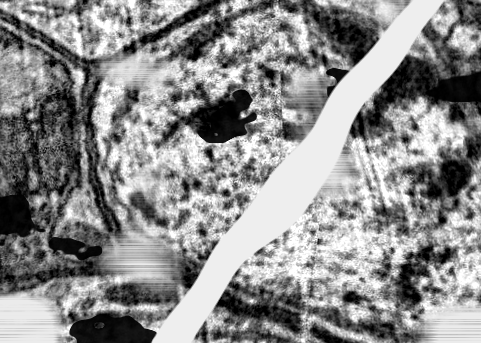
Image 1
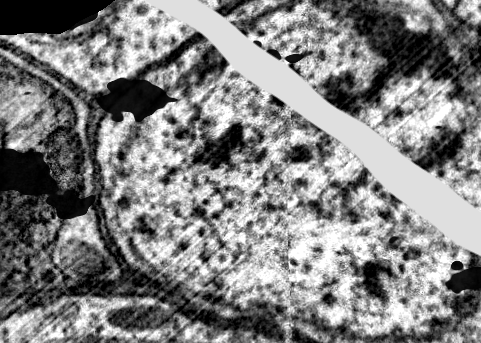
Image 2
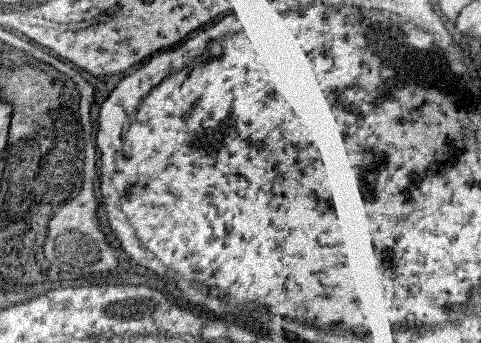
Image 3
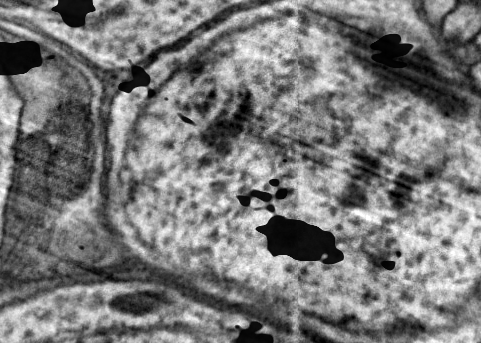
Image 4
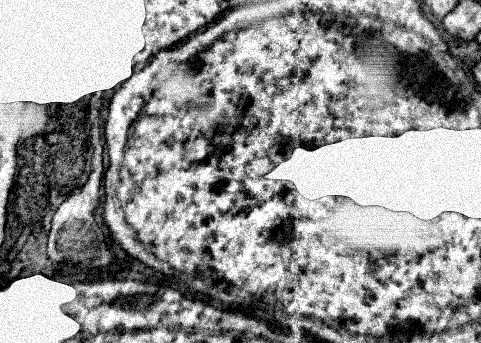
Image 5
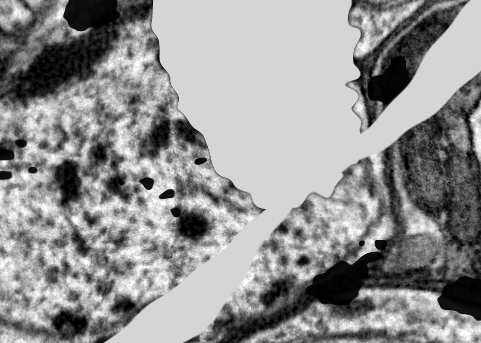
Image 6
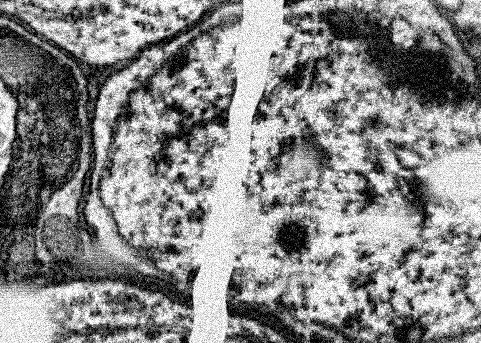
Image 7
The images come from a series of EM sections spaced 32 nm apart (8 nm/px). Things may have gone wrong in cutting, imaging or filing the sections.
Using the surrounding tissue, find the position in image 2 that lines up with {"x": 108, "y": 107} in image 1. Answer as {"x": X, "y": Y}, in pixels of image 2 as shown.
{"x": 114, "y": 146}

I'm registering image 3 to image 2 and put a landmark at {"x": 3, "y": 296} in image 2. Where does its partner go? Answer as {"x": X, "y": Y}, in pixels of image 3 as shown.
{"x": 0, "y": 292}

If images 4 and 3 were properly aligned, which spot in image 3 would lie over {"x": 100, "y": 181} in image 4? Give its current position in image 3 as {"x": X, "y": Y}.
{"x": 91, "y": 185}

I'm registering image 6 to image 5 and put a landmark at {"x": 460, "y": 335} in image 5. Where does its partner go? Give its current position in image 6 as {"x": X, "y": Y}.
{"x": 17, "y": 331}

